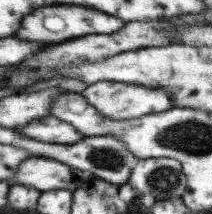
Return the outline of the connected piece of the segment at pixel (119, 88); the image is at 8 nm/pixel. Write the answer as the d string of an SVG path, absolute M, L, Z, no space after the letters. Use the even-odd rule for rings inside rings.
M96 82L87 86L81 96L102 116L111 120L129 120L172 107L172 94L164 88L138 84Z

